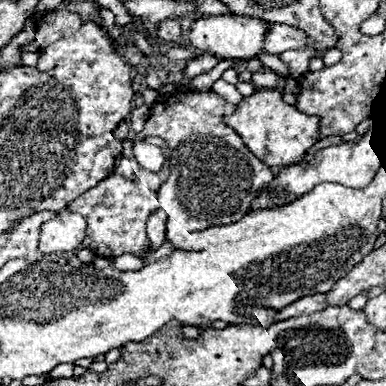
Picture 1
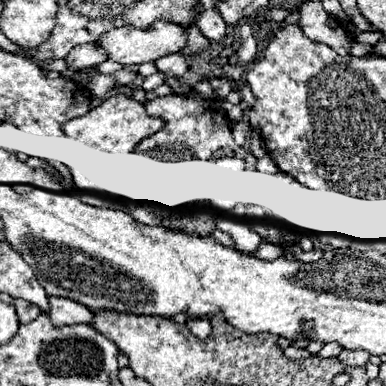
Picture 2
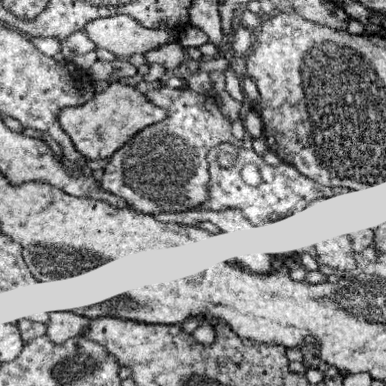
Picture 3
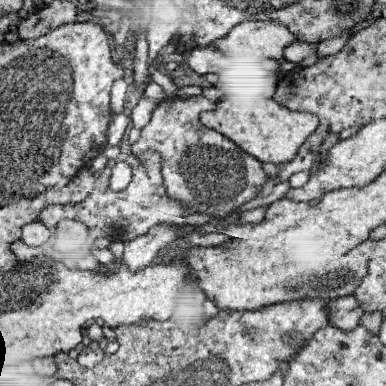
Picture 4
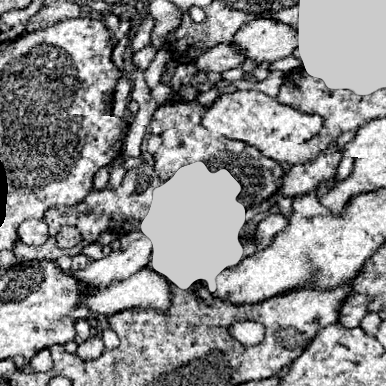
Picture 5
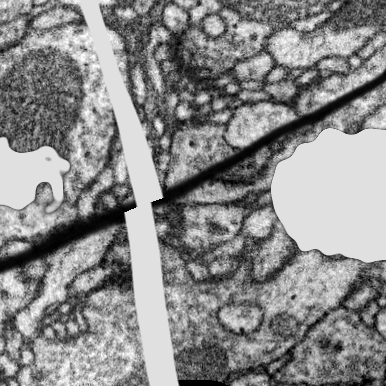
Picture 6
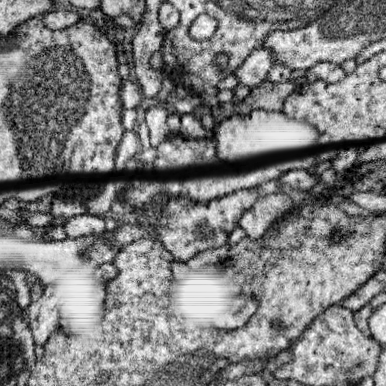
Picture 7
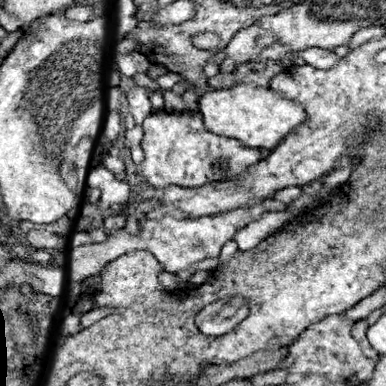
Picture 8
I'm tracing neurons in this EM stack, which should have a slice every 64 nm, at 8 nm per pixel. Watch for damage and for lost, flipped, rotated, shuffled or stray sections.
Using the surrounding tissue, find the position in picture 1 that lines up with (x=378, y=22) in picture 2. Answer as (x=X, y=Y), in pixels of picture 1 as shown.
(x=12, y=31)

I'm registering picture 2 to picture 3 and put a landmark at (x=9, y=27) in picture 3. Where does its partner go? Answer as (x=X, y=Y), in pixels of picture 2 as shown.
(x=9, y=49)

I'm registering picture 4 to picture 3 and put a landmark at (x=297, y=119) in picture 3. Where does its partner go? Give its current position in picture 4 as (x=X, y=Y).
(x=74, y=123)

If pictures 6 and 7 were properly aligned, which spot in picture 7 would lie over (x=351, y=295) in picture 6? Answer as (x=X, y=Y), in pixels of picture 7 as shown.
(x=345, y=292)

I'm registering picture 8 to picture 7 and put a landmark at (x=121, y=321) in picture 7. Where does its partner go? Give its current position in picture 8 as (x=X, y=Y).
(x=105, y=331)

